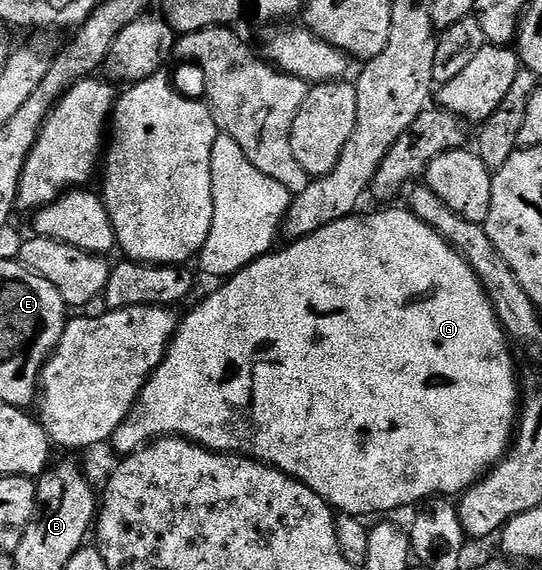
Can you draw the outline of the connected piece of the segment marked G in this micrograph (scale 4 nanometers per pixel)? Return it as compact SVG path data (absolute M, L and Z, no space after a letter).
M396 206L385 207L388 208L385 212L372 212L369 216L353 214L342 218L338 222L330 222L330 226L322 226L322 230L304 236L301 240L285 243L286 246L281 252L273 250L266 256L260 256L254 262L250 262L250 266L246 266L241 272L235 272L234 275L227 277L221 283L224 284L221 288L214 289L197 308L190 309L185 316L182 316L176 334L172 337L172 342L169 344L163 359L153 369L147 382L144 383L140 396L137 397L136 403L132 405L132 410L122 422L122 426L118 426L118 430L112 435L111 447L116 447L120 454L127 454L136 452L139 448L157 438L183 438L191 440L193 444L198 444L202 448L207 448L209 452L239 453L239 455L246 456L250 460L258 460L261 464L269 464L270 467L278 469L279 472L285 472L293 480L311 490L315 496L321 496L327 504L332 505L337 513L361 518L369 518L368 516L374 515L375 512L396 512L399 508L408 508L411 504L416 503L416 505L419 505L421 502L428 502L433 498L456 498L467 493L468 489L481 476L495 468L510 451L510 441L513 439L514 429L518 424L518 405L522 400L522 388L516 385L516 368L512 365L513 349L510 347L510 341L504 327L500 325L500 319L494 314L492 304L488 300L488 292L482 286L482 282L478 282L478 278L469 264L433 228L426 226L426 222L422 222L403 207L400 207L401 209L392 207Z

